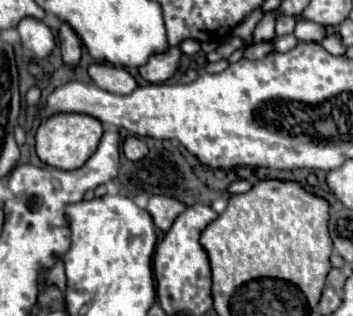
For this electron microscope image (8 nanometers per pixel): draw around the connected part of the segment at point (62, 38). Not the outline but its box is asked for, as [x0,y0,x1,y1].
[59,22,81,64]

